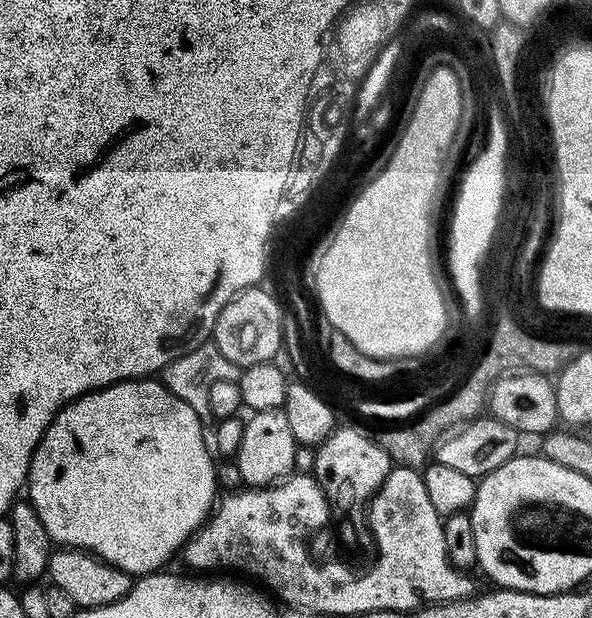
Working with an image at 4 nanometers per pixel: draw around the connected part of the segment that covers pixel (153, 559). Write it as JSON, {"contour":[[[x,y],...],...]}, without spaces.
{"contour":[[[138,378],[136,380],[120,380],[118,384],[108,384],[105,388],[97,388],[93,392],[83,394],[78,400],[72,400],[53,416],[53,421],[47,426],[43,438],[33,451],[29,463],[29,479],[27,481],[27,500],[33,505],[43,527],[47,530],[52,543],[67,548],[80,548],[83,552],[90,552],[106,564],[115,566],[119,570],[128,572],[134,578],[152,574],[164,569],[165,564],[173,555],[184,549],[187,541],[193,537],[194,532],[209,518],[218,499],[217,472],[213,469],[213,460],[209,457],[210,445],[207,443],[206,429],[199,422],[195,410],[187,406],[171,390],[167,390],[164,383],[153,378]]]}

